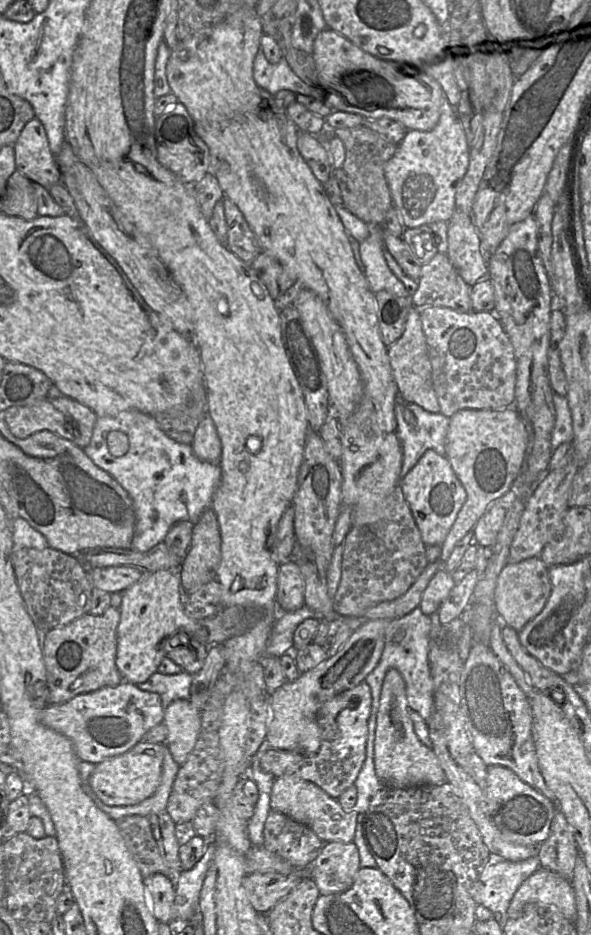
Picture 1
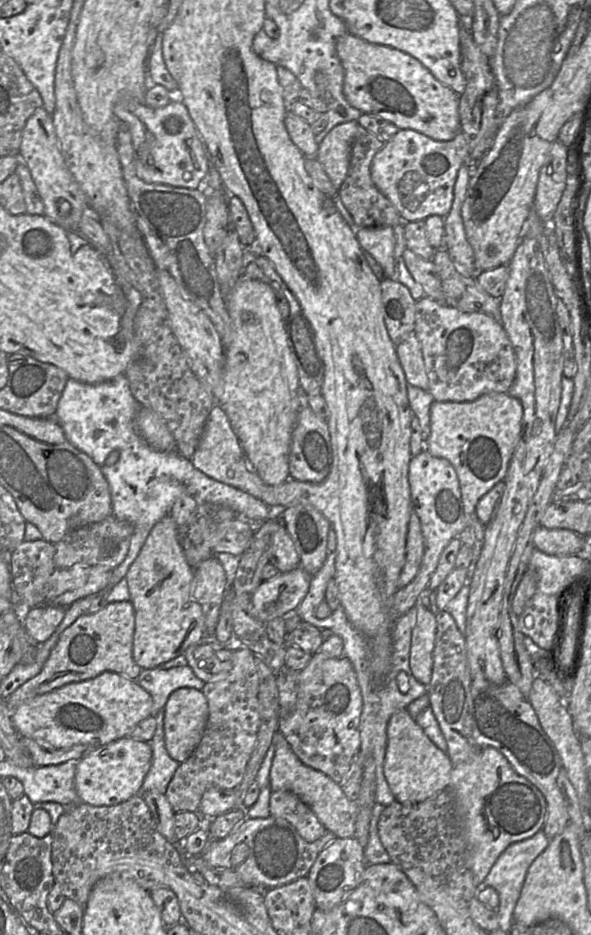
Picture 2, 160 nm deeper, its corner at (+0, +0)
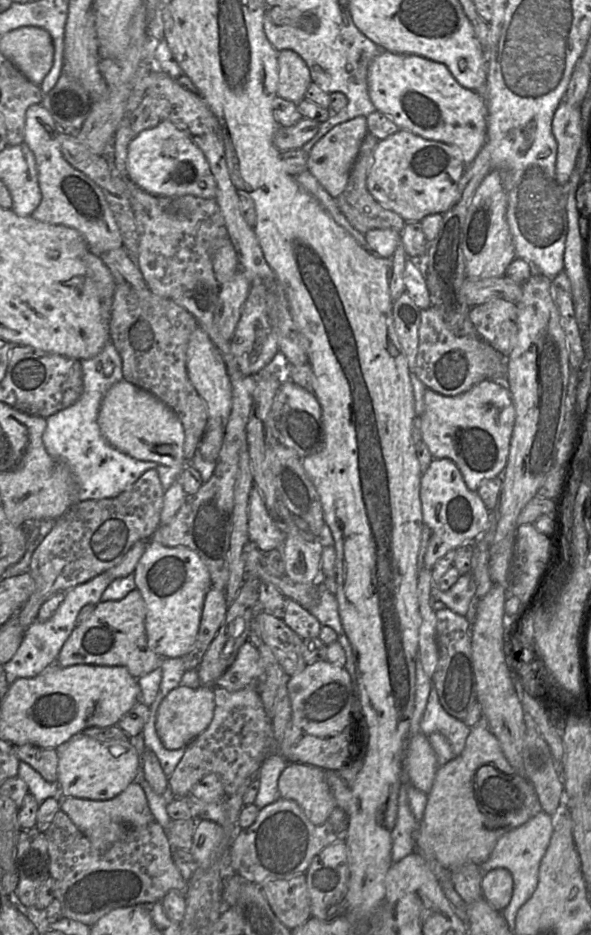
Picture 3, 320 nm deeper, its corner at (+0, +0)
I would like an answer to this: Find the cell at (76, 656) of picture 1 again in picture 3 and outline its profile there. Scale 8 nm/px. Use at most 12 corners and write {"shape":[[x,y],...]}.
{"shape":[[138,589],[100,601],[55,663],[161,668]]}

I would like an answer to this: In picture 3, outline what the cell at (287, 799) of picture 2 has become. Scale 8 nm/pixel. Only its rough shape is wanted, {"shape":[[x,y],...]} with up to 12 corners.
{"shape":[[288,763],[281,798],[297,802],[314,825],[336,807],[325,770]]}

